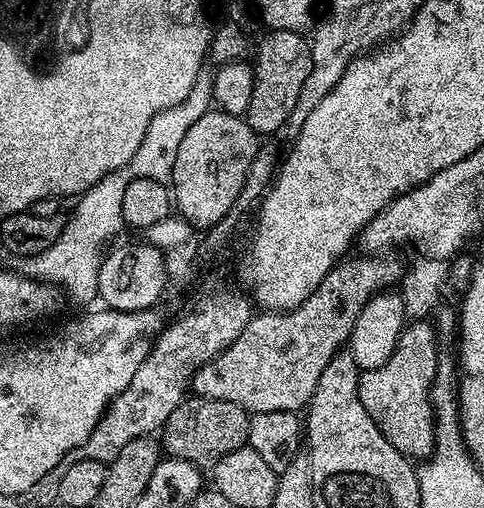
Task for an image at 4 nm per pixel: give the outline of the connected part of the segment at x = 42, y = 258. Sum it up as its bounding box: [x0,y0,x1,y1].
[22,74,212,304]

